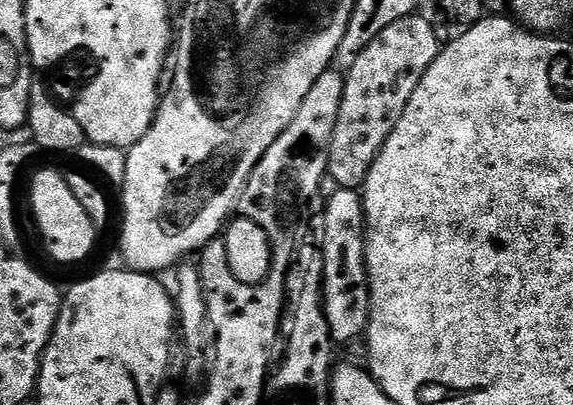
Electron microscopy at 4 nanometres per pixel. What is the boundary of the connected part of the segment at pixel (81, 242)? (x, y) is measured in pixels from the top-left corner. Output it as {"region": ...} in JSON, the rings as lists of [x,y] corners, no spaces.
{"region":[[[45,168],[33,176],[29,184],[29,200],[33,203],[33,216],[37,219],[37,228],[49,247],[49,252],[61,264],[77,264],[85,260],[93,252],[93,243],[99,236],[91,218],[87,218],[87,210],[75,194],[71,194],[71,186],[67,186],[64,175],[53,168]]]}

